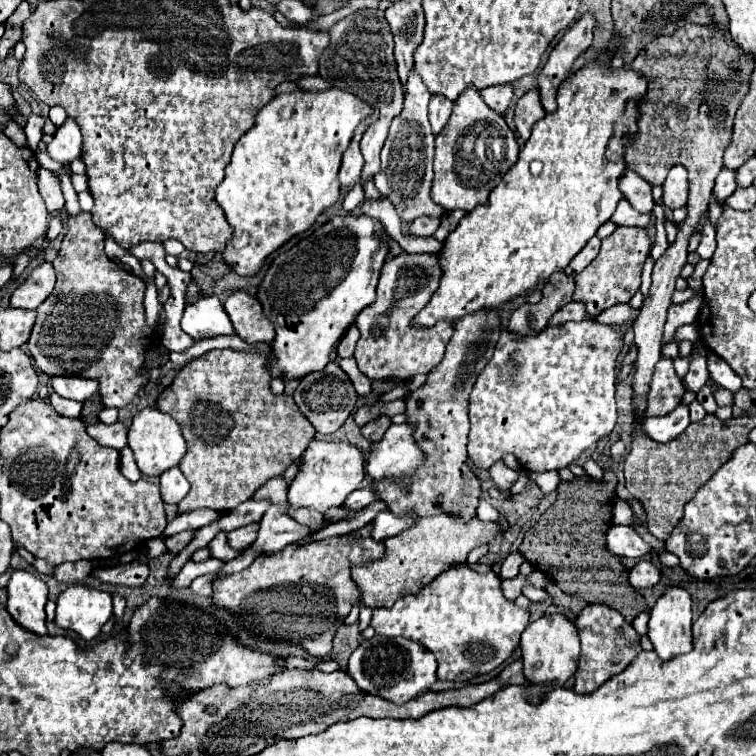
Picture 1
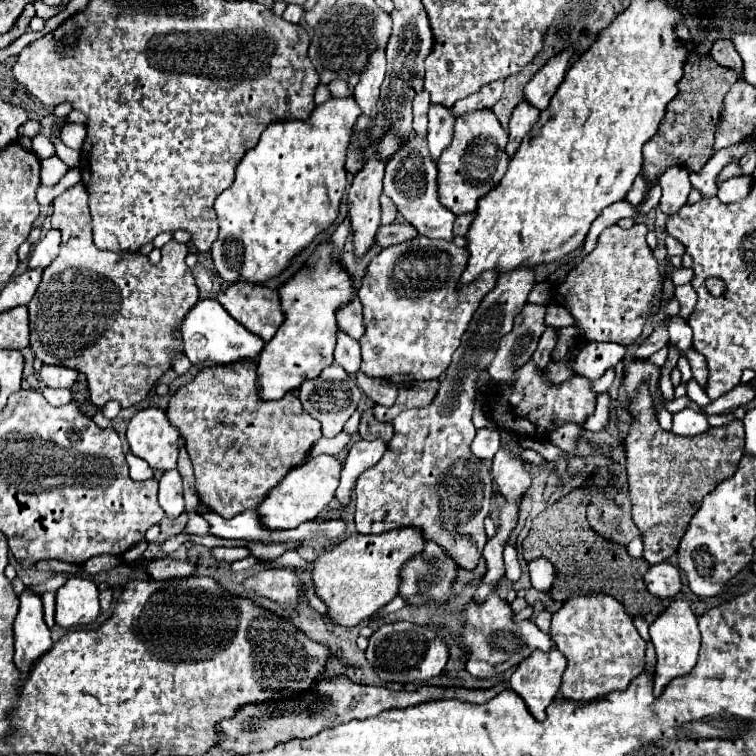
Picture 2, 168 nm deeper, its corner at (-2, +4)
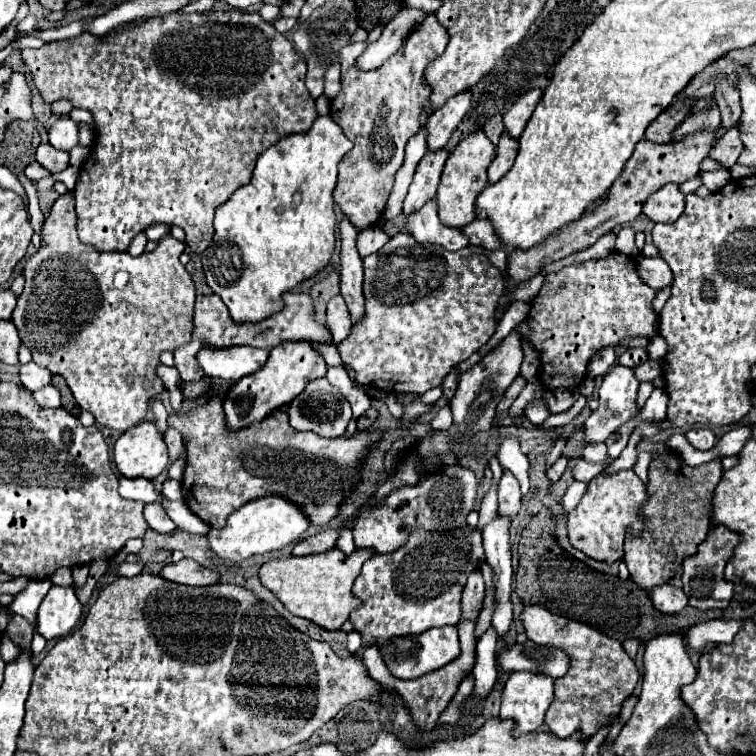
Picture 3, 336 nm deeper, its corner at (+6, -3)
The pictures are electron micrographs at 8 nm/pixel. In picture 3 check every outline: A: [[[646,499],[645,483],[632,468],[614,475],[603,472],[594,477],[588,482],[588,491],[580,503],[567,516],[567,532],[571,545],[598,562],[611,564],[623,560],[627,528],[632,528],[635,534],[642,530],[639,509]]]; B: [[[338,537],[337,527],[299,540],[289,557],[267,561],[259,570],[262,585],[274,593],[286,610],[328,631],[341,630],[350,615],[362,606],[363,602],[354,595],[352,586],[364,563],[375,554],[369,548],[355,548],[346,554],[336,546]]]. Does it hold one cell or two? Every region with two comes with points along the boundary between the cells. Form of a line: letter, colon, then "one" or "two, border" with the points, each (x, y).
A: one
B: two, border (335, 546), (321, 552), (291, 555)

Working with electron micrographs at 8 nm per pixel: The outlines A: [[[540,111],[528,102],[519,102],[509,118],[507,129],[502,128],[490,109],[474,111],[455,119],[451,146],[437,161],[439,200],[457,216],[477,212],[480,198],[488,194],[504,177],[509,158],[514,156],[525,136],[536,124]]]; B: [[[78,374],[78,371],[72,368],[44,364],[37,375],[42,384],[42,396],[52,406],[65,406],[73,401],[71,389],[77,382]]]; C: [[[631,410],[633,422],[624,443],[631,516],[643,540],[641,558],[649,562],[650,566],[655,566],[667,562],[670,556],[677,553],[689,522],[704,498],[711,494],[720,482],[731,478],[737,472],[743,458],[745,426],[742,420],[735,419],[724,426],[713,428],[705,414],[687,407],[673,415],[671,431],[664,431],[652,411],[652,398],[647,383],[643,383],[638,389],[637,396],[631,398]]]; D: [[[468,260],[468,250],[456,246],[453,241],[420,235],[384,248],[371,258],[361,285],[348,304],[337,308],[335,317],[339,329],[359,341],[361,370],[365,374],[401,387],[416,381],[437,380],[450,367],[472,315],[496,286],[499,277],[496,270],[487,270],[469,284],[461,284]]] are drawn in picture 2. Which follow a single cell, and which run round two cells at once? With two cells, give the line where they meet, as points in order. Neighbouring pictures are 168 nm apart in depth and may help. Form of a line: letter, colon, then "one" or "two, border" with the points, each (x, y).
A: two, border (507, 129), (508, 139), (504, 152), (509, 157)
B: two, border (42, 385), (56, 387), (70, 389)
C: two, border (711, 428), (706, 432), (695, 435), (677, 435), (671, 430)
D: two, border (356, 292), (362, 306), (364, 327), (359, 340)

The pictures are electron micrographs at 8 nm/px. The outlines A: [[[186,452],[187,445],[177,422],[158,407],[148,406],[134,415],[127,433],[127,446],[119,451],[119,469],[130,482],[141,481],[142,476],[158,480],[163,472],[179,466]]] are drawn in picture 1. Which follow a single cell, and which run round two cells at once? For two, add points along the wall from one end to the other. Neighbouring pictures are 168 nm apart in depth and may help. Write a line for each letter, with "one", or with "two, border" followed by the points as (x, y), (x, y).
A: two, border (127, 445), (132, 453), (133, 460), (143, 475)

